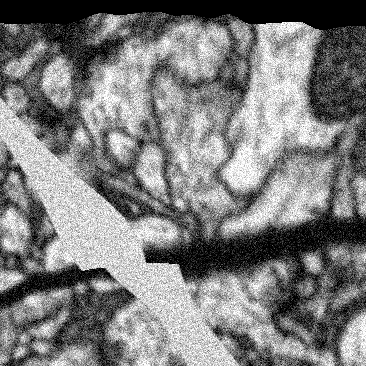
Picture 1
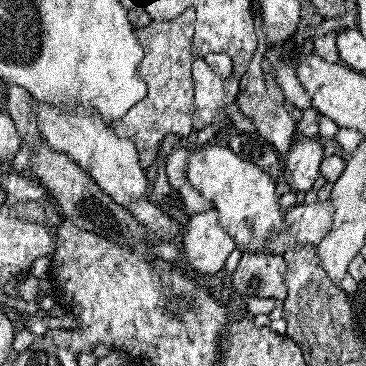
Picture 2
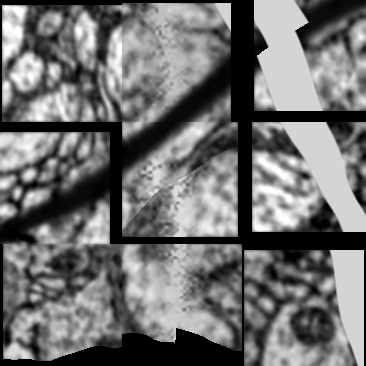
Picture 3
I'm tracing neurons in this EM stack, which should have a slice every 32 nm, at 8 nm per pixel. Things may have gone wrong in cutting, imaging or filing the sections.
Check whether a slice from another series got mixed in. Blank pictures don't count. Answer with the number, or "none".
none

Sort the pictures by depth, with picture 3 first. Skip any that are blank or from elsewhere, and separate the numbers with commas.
3, 2, 1

